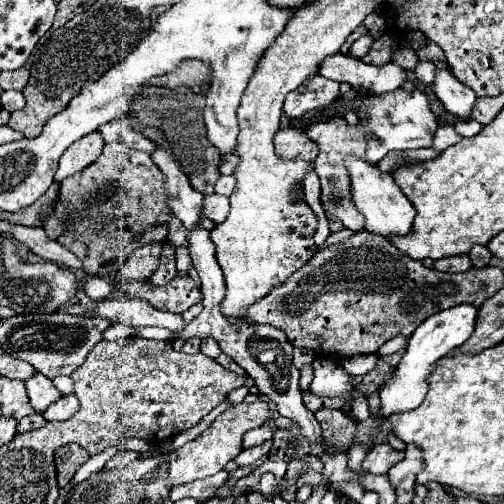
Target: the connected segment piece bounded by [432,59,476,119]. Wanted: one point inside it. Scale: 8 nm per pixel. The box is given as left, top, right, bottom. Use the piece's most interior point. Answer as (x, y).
(458, 99)

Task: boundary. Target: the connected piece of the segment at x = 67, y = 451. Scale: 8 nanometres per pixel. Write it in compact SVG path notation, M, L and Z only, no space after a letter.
M68 443L56 451L56 473L58 473L58 485L66 487L78 467L90 459L88 451L80 447L78 443Z

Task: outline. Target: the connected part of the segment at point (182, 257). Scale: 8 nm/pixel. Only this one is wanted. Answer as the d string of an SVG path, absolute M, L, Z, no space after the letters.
M182 245L182 247L176 247L176 263L178 263L178 271L184 271L184 273L188 273L188 269L190 269L190 255L188 255L188 251L186 251L186 245Z

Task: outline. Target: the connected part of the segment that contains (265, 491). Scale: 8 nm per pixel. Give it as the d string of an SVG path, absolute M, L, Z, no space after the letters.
M264 473L262 475L262 479L260 479L260 485L256 487L256 491L258 493L262 493L264 497L272 497L274 493L274 485L276 485L276 481L274 481L274 475L272 473Z

